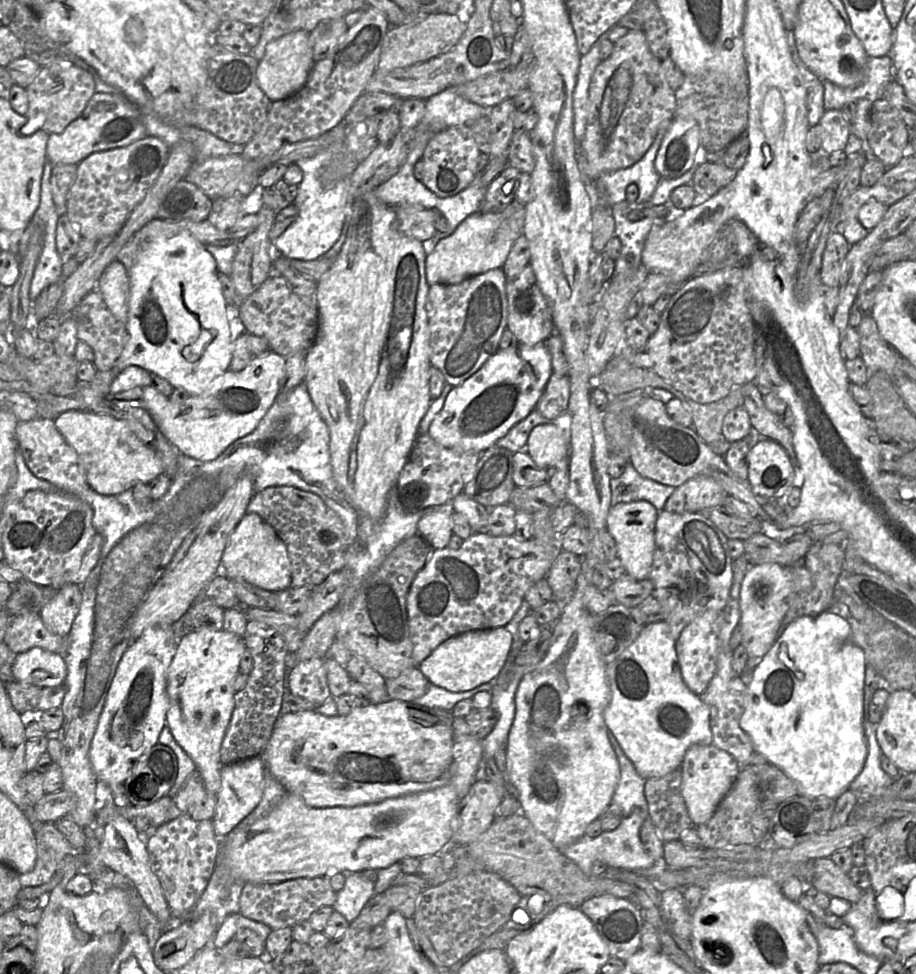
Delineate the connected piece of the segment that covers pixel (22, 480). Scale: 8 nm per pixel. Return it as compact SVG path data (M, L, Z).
M19 449L16 451L17 479L5 497L5 506L21 499L30 490L42 490L49 493L62 492L52 483L36 477L27 467Z

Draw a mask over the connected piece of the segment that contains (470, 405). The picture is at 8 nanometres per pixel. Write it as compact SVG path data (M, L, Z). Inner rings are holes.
M519 343L514 348L500 349L476 373L459 386L453 387L428 433L442 446L482 453L536 409L552 373L551 356L545 343L534 346Z

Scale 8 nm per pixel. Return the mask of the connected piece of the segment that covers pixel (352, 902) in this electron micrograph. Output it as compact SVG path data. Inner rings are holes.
M361 872L345 873L344 887L337 892L333 909L345 917L350 924L366 903L374 896L375 882L367 880Z

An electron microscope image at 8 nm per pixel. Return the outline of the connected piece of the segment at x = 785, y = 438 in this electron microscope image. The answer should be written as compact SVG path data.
M750 382L743 385L743 406L749 415L753 431L763 437L775 440L785 449L794 467L796 475L795 484L801 488L804 477L793 448L791 429L785 426L775 414L765 407L763 395L755 383Z

